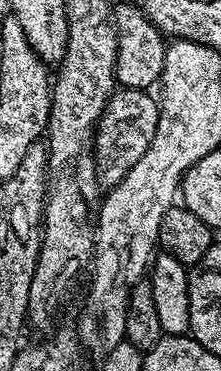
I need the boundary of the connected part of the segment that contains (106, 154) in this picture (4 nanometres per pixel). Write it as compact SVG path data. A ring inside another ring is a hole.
M117 89L107 101L105 112L93 132L93 161L102 188L116 187L119 181L123 181L123 177L127 177L131 165L135 165L135 161L139 161L139 157L147 153L161 116L158 100L154 96L152 99L149 94L148 90Z

